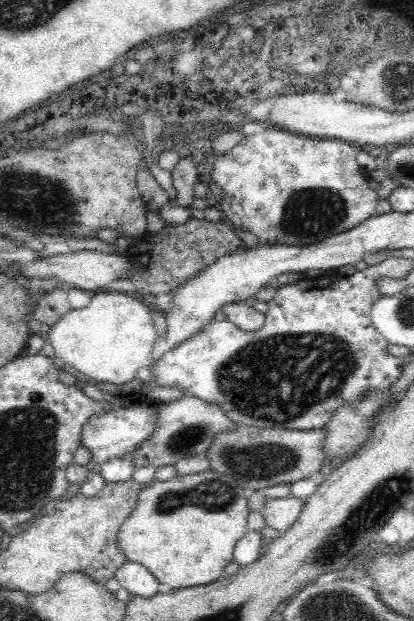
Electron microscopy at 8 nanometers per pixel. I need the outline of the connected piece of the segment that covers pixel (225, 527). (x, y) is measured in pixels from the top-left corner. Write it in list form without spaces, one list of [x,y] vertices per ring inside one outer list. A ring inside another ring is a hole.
[[[207,470],[203,473],[177,475],[167,481],[154,481],[148,489],[142,490],[136,509],[122,523],[119,533],[117,533],[117,546],[123,550],[125,559],[132,563],[143,565],[159,583],[167,583],[171,591],[183,588],[192,588],[198,585],[207,585],[221,579],[225,574],[224,570],[227,565],[233,561],[233,551],[236,543],[248,532],[247,517],[250,514],[248,509],[248,492],[245,487],[237,482],[236,478],[229,474],[216,473],[216,471]]]

